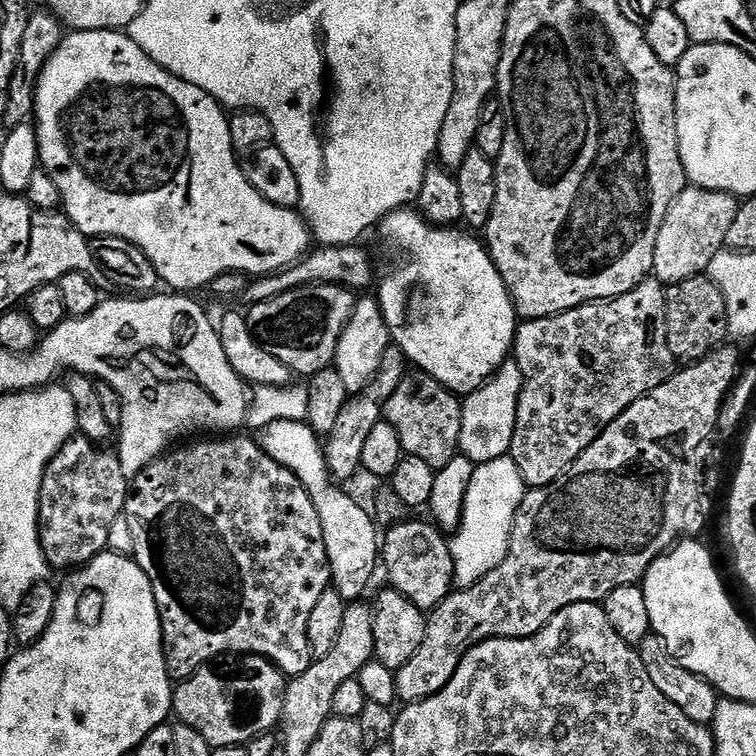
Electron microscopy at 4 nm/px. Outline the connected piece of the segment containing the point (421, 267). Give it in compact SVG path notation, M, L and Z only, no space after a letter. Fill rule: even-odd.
M405 206L399 208L397 212L392 212L385 216L378 225L378 232L384 235L384 240L394 247L400 248L400 252L404 256L408 256L405 264L400 264L384 281L380 284L380 293L378 299L380 301L380 309L386 318L386 326L388 327L388 335L394 341L395 347L402 350L405 361L409 365L415 366L419 371L425 372L428 376L434 377L442 386L446 386L450 391L457 394L467 394L480 388L481 385L495 374L496 370L509 359L510 353L513 351L516 343L516 330L518 327L518 317L516 315L516 305L512 302L512 296L508 293L506 282L502 282L502 274L497 270L492 256L488 253L487 247L479 239L475 240L467 231L458 231L455 227L435 227L427 223L419 211L413 210L411 207Z

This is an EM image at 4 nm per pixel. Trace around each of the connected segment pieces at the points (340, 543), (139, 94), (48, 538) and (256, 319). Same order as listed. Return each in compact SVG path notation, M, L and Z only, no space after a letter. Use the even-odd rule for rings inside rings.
M278 419L257 429L256 444L279 465L295 474L310 494L322 524L326 542L327 560L330 562L332 586L346 602L359 601L368 588L370 578L380 560L380 530L369 509L356 502L333 481L325 458L323 441L304 420Z
M124 30L69 31L58 48L48 56L36 87L34 123L38 134L40 162L48 173L56 178L58 190L62 190L63 215L67 216L73 226L86 237L126 238L126 242L138 246L142 254L150 258L157 277L172 287L169 289L180 294L195 293L195 288L207 289L214 278L227 272L242 272L249 278L266 276L269 272L280 272L283 268L303 260L314 240L312 233L308 231L308 223L299 211L279 208L266 202L266 198L262 198L262 194L258 194L258 190L250 186L230 138L229 119L229 113L213 96L206 94L206 90L190 86L190 82L166 71L161 64L154 62L154 58L147 56L142 46L138 46L138 42L134 42L131 35Z
M77 434L68 440L54 454L42 478L40 491L40 541L44 557L48 559L49 569L68 568L75 570L99 556L109 547L112 527L121 523L128 497L129 476L122 470L122 462L115 451L107 452L107 447L88 440L83 434Z
M307 284L305 288L295 288L286 294L278 294L278 298L270 298L270 302L251 305L246 312L248 327L256 341L266 350L270 350L270 354L274 354L278 362L286 365L289 372L297 377L311 378L315 372L320 372L335 361L338 338L342 338L342 330L357 299L357 293L342 284Z

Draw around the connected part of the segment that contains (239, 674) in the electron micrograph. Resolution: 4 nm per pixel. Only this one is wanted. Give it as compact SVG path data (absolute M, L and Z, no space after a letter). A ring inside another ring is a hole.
M229 654L208 661L193 676L175 685L172 697L175 719L198 730L213 748L247 746L258 734L273 731L280 722L275 688L282 676L276 670L264 672L264 667L265 661L251 654Z

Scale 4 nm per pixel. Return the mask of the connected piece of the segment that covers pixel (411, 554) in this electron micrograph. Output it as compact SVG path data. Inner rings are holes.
M409 518L403 524L395 524L387 529L382 536L382 568L388 571L387 583L396 591L402 593L414 606L418 606L425 614L437 608L446 597L454 591L454 566L452 565L452 550L445 533L441 532L435 524Z

